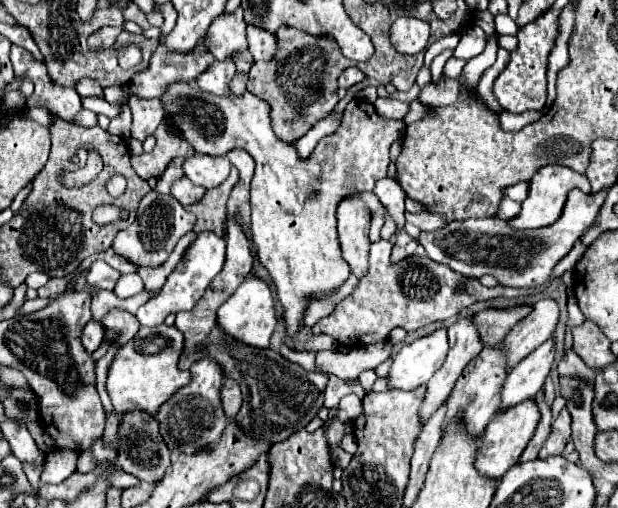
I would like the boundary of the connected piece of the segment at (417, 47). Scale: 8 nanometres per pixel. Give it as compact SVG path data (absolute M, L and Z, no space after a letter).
M398 18L390 26L390 42L400 54L418 54L426 50L430 38L430 26L420 18Z

